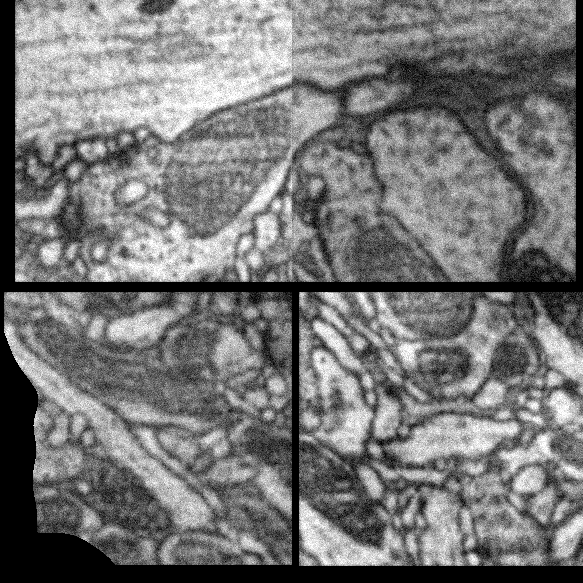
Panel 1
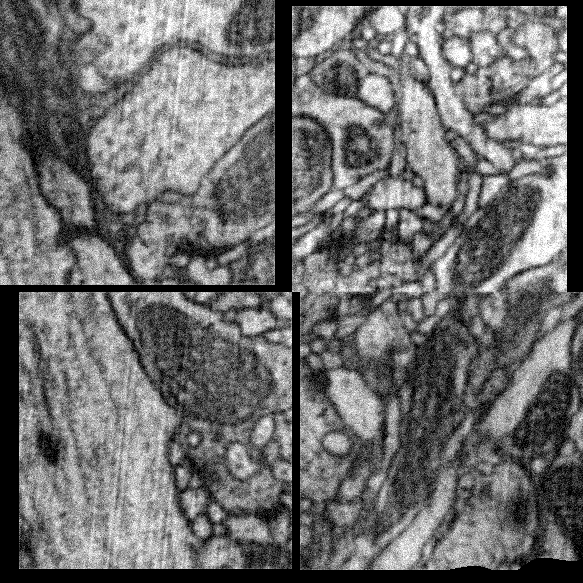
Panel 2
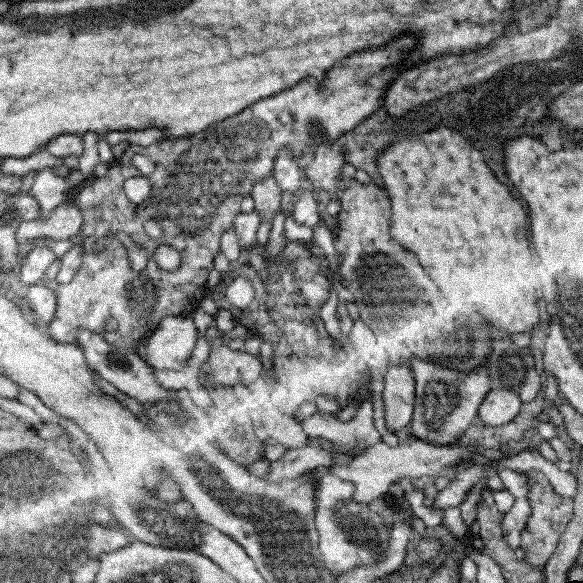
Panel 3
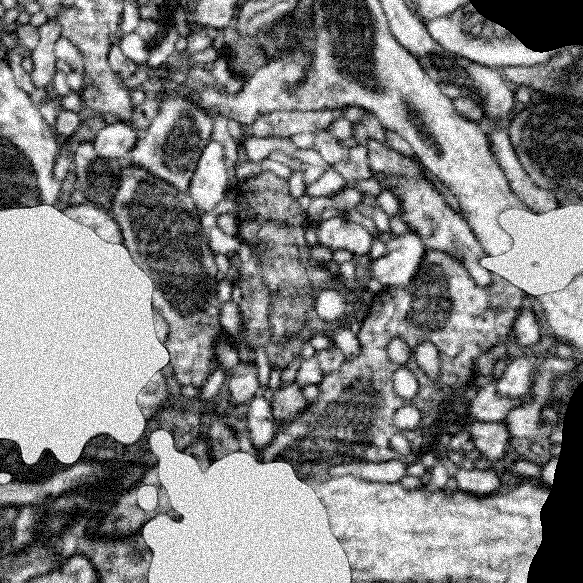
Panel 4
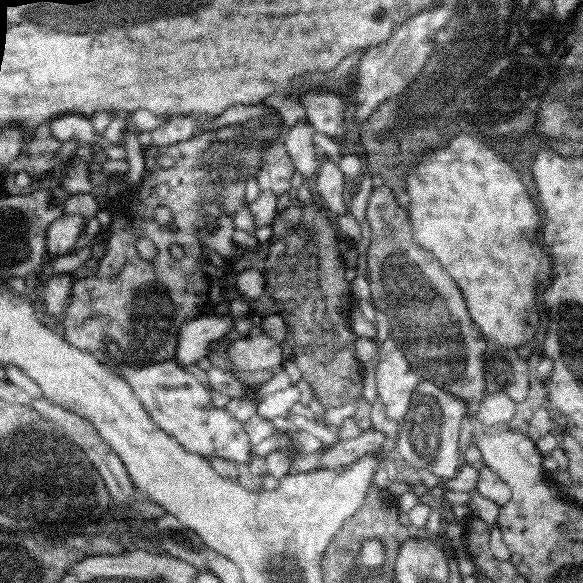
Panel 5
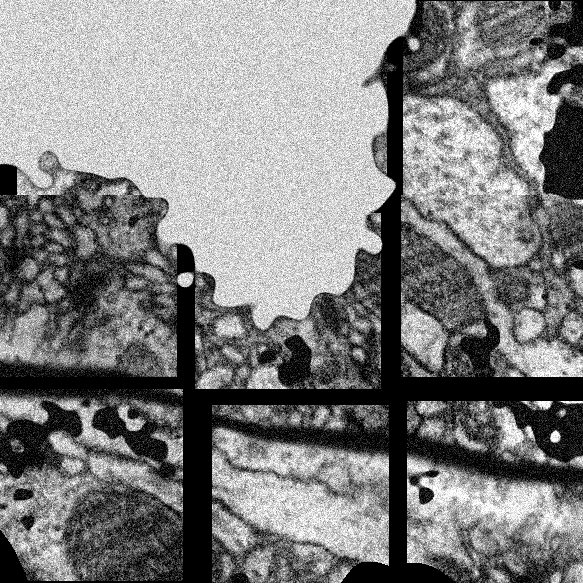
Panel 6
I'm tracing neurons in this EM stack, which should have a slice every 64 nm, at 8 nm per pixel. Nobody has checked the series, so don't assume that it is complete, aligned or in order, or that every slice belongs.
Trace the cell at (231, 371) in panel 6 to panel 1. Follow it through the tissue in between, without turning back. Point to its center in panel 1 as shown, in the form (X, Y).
(145, 329)

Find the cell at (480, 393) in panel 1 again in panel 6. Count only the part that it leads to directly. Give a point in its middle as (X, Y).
(530, 326)

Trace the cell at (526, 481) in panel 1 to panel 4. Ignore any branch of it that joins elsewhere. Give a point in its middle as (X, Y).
(124, 66)

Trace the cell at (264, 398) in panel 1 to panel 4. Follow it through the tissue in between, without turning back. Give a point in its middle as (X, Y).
(329, 147)

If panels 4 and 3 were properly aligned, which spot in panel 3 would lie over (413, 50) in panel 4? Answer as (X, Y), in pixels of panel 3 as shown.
(224, 545)

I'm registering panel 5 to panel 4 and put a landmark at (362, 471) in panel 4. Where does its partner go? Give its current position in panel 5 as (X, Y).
(191, 127)

